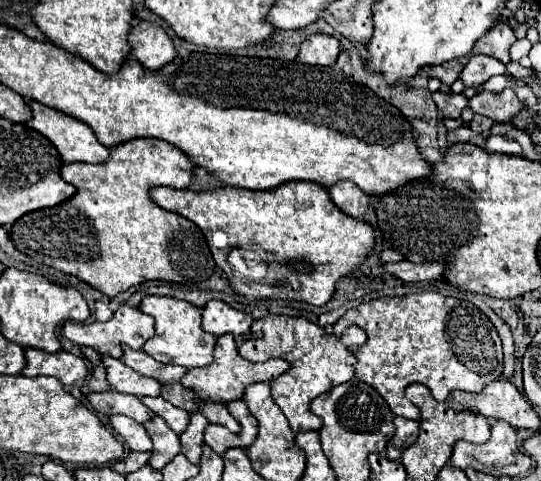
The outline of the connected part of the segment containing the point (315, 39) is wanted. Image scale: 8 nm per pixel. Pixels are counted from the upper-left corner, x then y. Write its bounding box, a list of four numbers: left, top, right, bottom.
[300,33,340,67]

